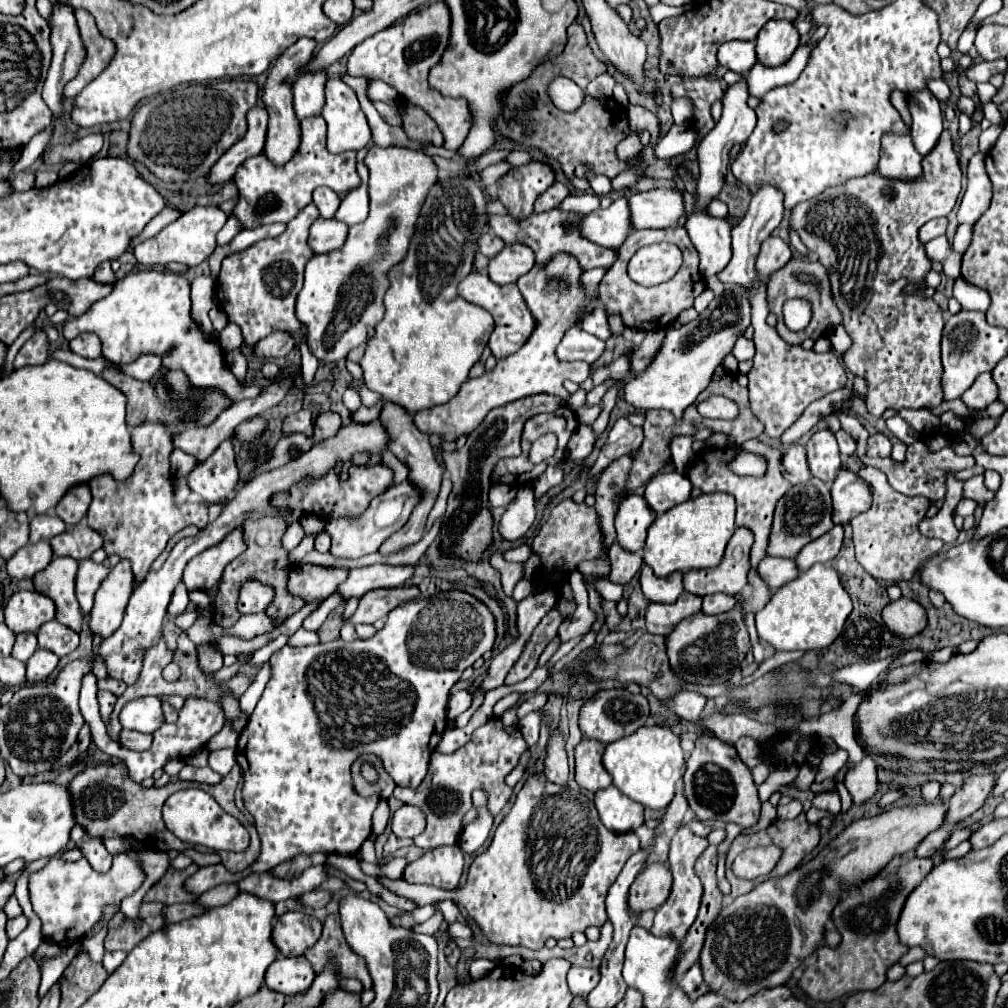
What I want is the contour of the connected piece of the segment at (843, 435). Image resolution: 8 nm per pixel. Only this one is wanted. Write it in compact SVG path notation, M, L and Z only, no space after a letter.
M838 430L836 440L838 440L838 446L840 446L840 456L844 460L856 452L856 440L852 440L852 436L848 436L848 432Z

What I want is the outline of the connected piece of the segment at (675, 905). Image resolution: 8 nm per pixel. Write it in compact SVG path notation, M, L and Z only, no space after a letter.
M680 828L670 844L670 856L668 856L668 864L674 876L674 884L672 884L672 892L668 896L668 900L656 910L656 918L654 924L650 928L650 932L654 936L674 936L678 940L682 940L688 932L688 928L692 926L692 922L696 920L698 914L698 906L700 906L700 898L702 898L702 884L700 878L694 872L694 862L698 860L698 856L708 848L708 840L696 836L690 828Z

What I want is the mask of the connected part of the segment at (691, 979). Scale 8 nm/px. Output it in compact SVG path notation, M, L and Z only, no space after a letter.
M694 964L680 980L680 988L692 996L692 998L698 998L700 994L706 994L708 992L708 986L704 984L702 980L702 970L700 970L700 964Z

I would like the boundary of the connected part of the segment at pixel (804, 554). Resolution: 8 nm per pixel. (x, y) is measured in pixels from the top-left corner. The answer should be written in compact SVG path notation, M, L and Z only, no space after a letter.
M834 526L830 532L826 532L824 536L820 536L820 540L816 538L812 544L806 544L798 552L798 556L794 558L798 570L804 572L812 564L816 564L816 562L822 562L824 564L824 562L832 560L838 554L840 546L842 546L842 538L844 538L842 526Z

